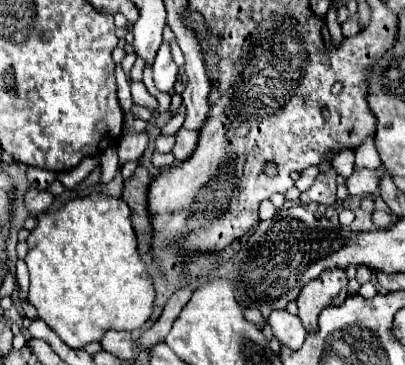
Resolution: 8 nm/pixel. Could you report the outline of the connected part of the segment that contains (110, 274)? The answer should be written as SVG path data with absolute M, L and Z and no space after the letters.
M92 194L70 200L56 212L40 214L38 226L28 236L28 302L34 304L40 318L70 348L84 348L90 342L100 342L108 330L138 330L152 314L156 290L152 276L148 274L146 264L138 254L138 240L130 222L130 214L132 212L122 198Z

